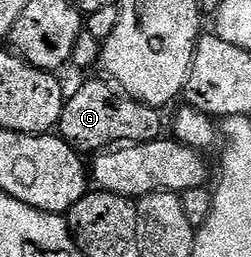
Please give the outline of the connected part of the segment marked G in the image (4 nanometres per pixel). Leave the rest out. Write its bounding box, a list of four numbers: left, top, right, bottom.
[59,81,165,156]

